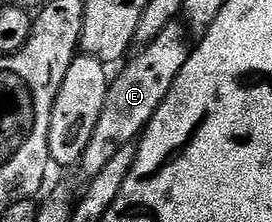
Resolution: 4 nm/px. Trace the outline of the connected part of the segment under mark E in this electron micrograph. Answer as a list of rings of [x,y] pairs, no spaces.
[[[184,23],[169,24],[167,30],[159,34],[159,38],[144,45],[138,51],[141,53],[137,57],[134,55],[124,65],[126,68],[110,82],[109,89],[105,92],[105,101],[101,104],[101,113],[97,116],[97,125],[94,128],[92,125],[85,148],[81,151],[79,169],[81,168],[85,178],[99,174],[99,170],[103,170],[103,166],[107,166],[111,158],[115,158],[118,150],[134,143],[159,110],[163,98],[171,94],[171,86],[175,86],[175,78],[179,78],[179,70],[183,70],[191,51],[190,44],[185,42],[185,32],[187,33],[187,28]]]

